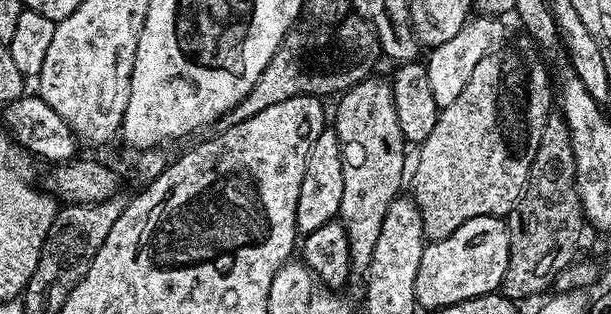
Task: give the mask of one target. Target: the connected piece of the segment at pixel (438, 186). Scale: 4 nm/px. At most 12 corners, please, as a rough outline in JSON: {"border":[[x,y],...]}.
{"border":[[526,35],[485,55],[418,146],[428,242],[506,218],[553,111]]}

